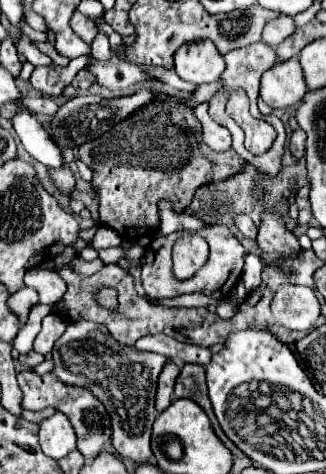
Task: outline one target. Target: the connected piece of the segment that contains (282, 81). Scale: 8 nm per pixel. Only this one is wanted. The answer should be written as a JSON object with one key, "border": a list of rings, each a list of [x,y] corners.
{"border":[[[297,57],[275,63],[261,77],[261,99],[273,109],[297,105],[305,93],[307,85]]]}

